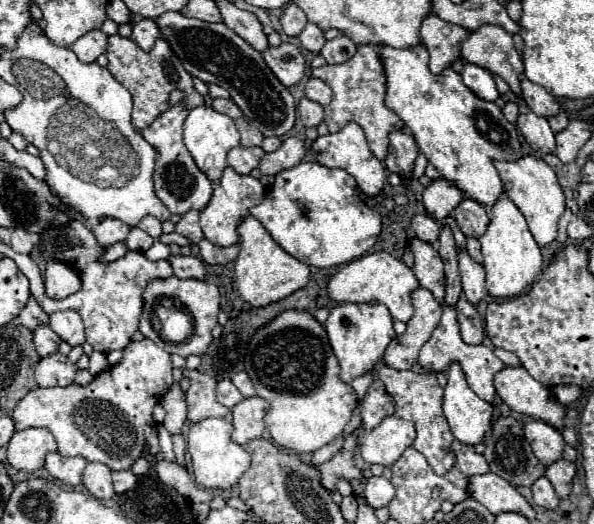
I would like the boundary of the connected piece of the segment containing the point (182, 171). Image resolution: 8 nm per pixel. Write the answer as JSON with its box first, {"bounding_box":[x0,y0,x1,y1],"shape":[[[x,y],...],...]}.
{"bounding_box":[141,91,213,215],"shape":[[[171,91],[169,95],[169,109],[163,111],[149,127],[141,129],[141,135],[147,143],[151,143],[157,151],[157,163],[155,163],[155,193],[157,197],[167,205],[171,213],[183,215],[185,211],[201,211],[207,207],[213,187],[205,173],[199,171],[199,167],[193,163],[193,157],[189,155],[185,143],[183,143],[183,121],[187,117],[187,109],[183,105],[185,93],[183,91]]]}

